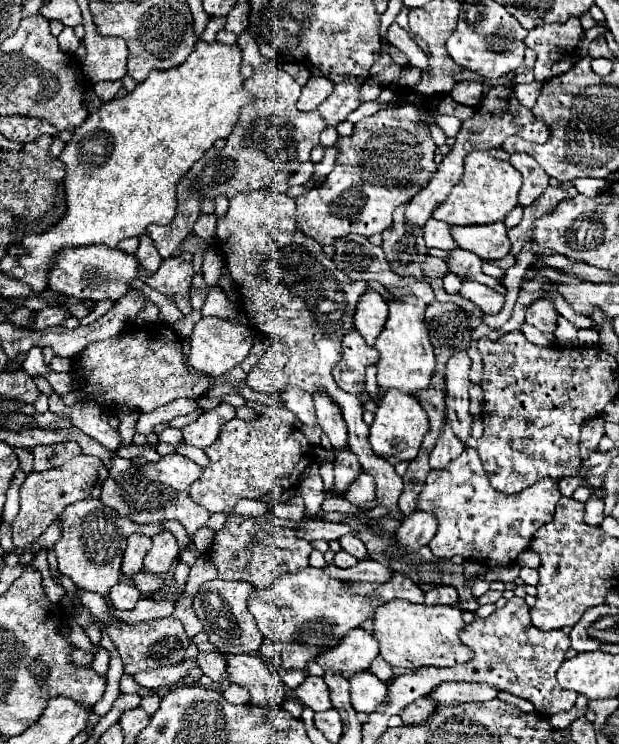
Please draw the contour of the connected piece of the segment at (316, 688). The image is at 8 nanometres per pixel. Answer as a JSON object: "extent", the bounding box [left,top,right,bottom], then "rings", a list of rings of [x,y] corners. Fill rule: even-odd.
{"extent":[294,676,332,712],"rings":[[[306,676],[306,680],[294,692],[296,692],[296,698],[300,700],[300,704],[308,706],[314,712],[332,708],[328,686],[326,686],[324,678],[320,678],[320,676]]]}

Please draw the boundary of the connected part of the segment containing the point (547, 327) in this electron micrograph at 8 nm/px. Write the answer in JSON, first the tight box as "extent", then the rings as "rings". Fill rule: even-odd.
{"extent":[526,298,556,332],"rings":[[[540,298],[534,300],[528,308],[526,308],[526,324],[542,330],[542,332],[554,332],[556,330],[556,308],[548,298]]]}

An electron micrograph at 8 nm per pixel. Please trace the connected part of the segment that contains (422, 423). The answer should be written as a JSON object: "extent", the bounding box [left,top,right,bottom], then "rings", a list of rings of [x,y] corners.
{"extent":[368,390,428,464],"rings":[[[388,390],[384,394],[382,402],[378,404],[378,410],[374,414],[374,422],[370,424],[368,440],[370,440],[370,446],[374,448],[374,452],[378,456],[390,460],[390,464],[396,464],[400,460],[414,460],[426,432],[428,432],[426,412],[418,404],[418,400],[412,394]]]}

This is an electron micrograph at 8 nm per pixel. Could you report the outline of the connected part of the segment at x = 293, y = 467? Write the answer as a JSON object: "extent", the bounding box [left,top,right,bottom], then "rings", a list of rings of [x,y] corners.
{"extent":[190,416,312,514],"rings":[[[270,416],[254,420],[230,420],[222,426],[218,440],[206,448],[210,464],[192,484],[190,496],[210,514],[230,514],[242,498],[262,498],[276,490],[290,490],[300,482],[302,472],[312,462],[312,446],[308,438],[294,426]]]}

